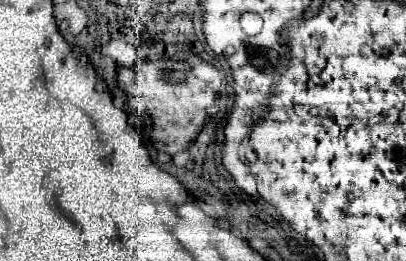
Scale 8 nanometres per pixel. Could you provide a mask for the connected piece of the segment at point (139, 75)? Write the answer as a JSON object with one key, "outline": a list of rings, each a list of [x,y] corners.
{"outline":[[[162,57],[158,61],[144,61],[130,69],[122,67],[120,71],[132,73],[132,77],[122,77],[124,79],[122,89],[128,95],[134,95],[136,99],[144,101],[144,105],[150,111],[154,123],[152,131],[154,147],[166,151],[168,155],[176,155],[178,151],[190,147],[190,143],[196,139],[196,135],[202,131],[204,123],[208,121],[206,109],[216,103],[218,93],[214,91],[214,87],[206,81],[196,79],[188,63],[170,57]]]}

